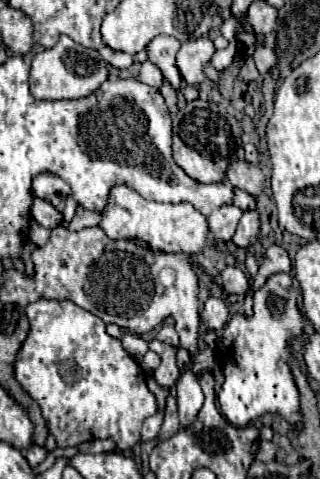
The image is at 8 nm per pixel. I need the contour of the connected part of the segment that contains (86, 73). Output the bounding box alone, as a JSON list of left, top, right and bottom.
[30,35,108,101]

